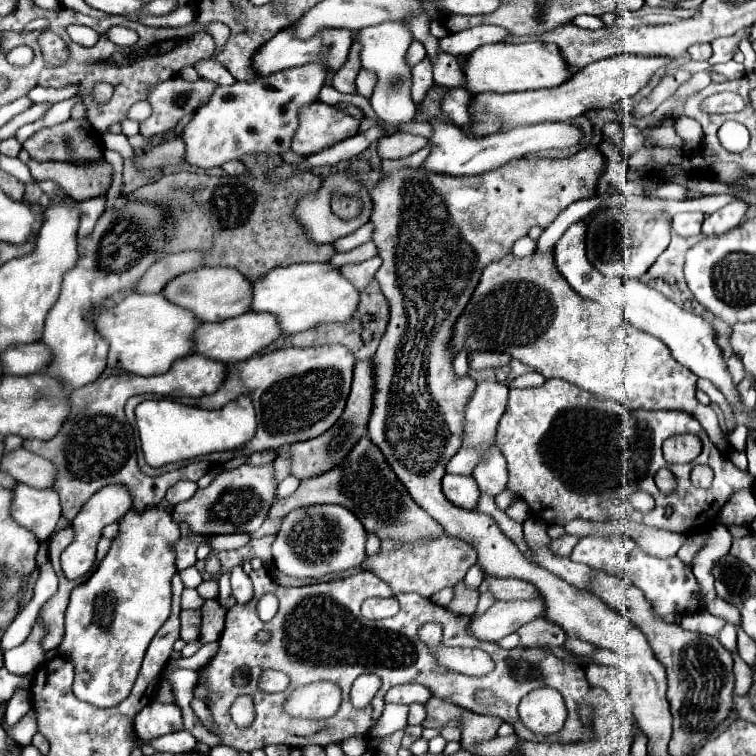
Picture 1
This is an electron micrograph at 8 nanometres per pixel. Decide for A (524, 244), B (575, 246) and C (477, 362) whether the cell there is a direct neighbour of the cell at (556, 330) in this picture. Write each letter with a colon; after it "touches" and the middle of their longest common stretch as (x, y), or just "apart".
A: touches (522, 257)
B: touches (566, 279)
C: touches (492, 351)

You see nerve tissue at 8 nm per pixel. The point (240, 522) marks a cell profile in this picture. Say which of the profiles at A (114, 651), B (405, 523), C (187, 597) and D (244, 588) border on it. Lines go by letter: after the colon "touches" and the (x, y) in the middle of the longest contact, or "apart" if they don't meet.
A: touches (173, 517)
B: touches (270, 507)
C: apart
D: apart

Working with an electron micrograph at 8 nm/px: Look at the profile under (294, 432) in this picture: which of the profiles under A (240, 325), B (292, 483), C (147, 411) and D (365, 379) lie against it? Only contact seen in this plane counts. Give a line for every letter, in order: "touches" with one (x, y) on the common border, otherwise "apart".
A: touches (248, 358)
B: apart
C: touches (232, 401)
D: touches (339, 417)

